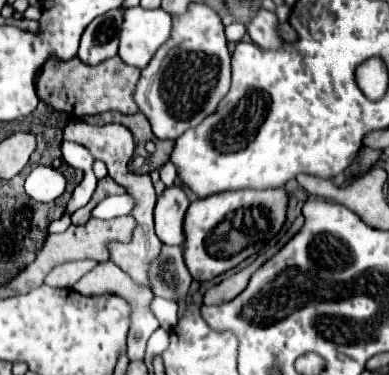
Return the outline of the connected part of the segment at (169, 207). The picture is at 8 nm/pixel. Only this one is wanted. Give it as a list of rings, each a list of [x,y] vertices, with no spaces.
[[[179,185],[167,187],[155,207],[155,233],[163,245],[183,247],[185,233],[183,233],[183,219],[189,207],[189,199]]]

